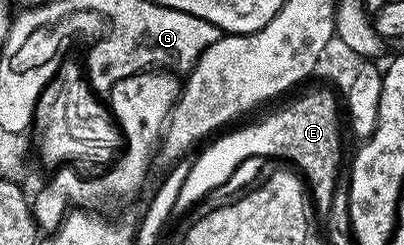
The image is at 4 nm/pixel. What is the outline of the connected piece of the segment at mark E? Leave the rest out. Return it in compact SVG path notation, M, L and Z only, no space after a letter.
M316 90L305 98L297 100L293 106L280 110L277 114L269 116L265 122L256 122L253 126L244 126L233 134L224 132L216 141L216 182L224 186L229 178L247 158L289 158L291 165L306 179L307 189L310 191L311 201L321 212L332 208L332 197L336 187L336 177L342 169L340 162L340 114L336 111L336 98L328 90Z

